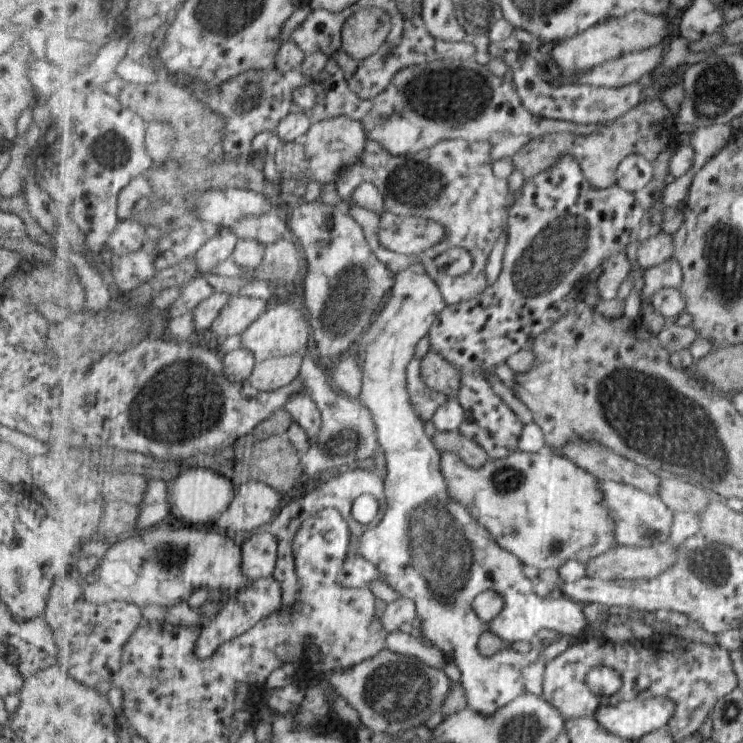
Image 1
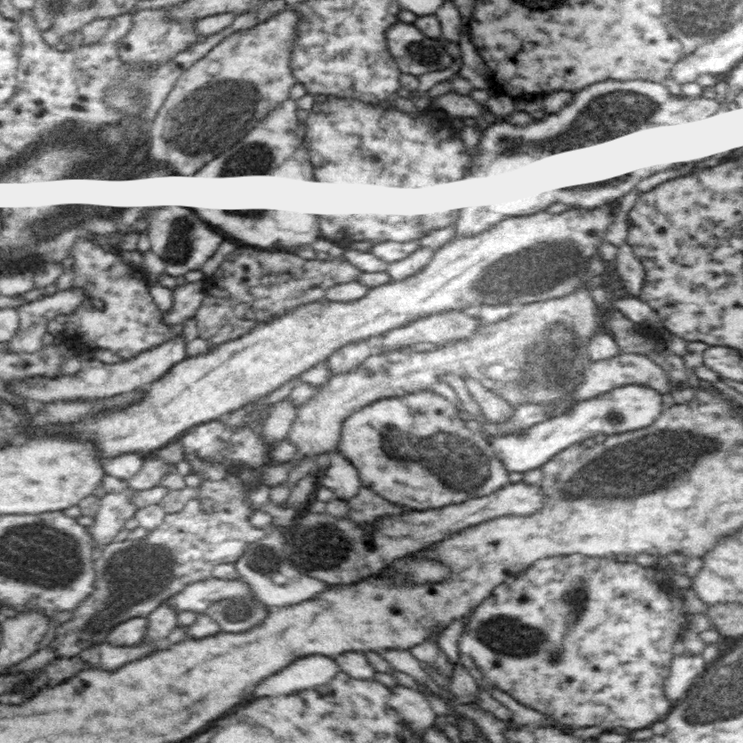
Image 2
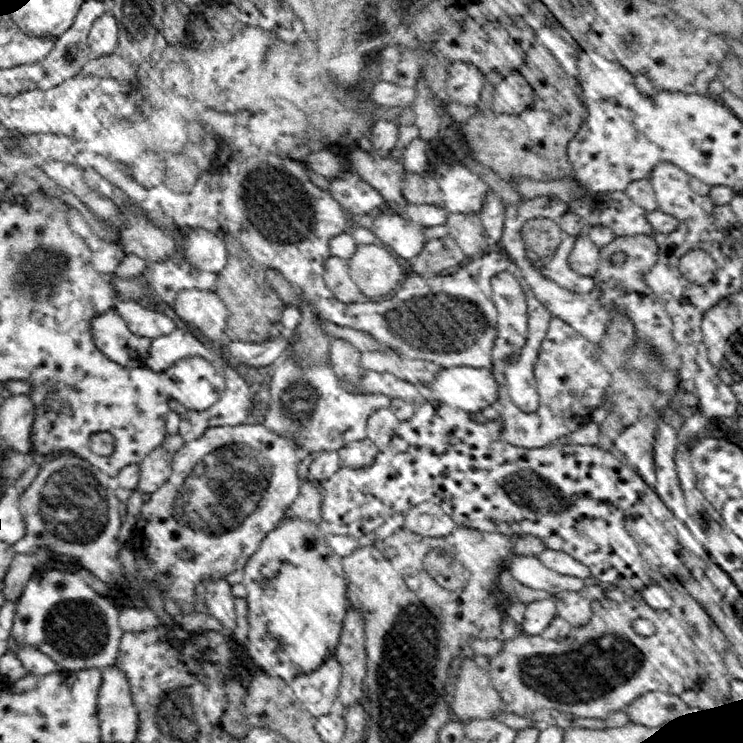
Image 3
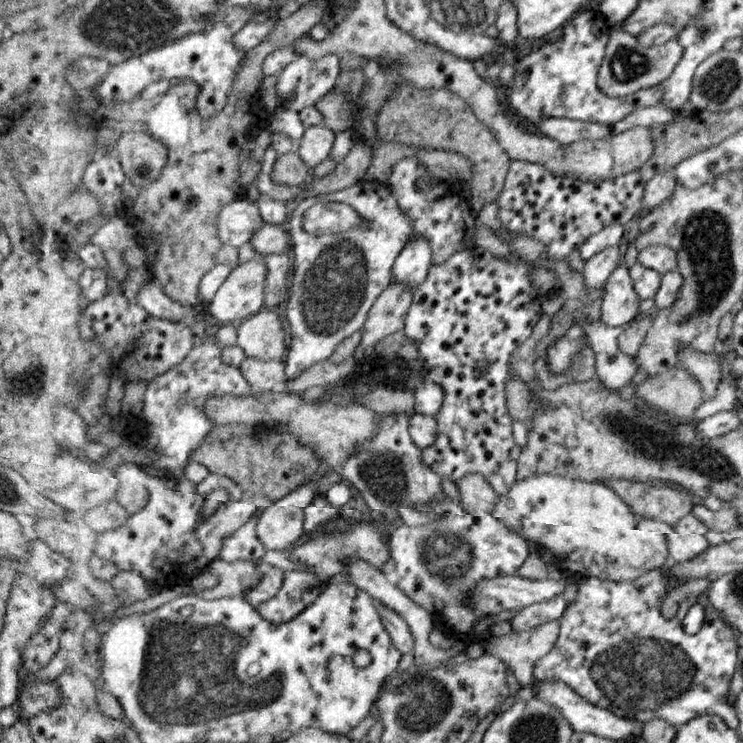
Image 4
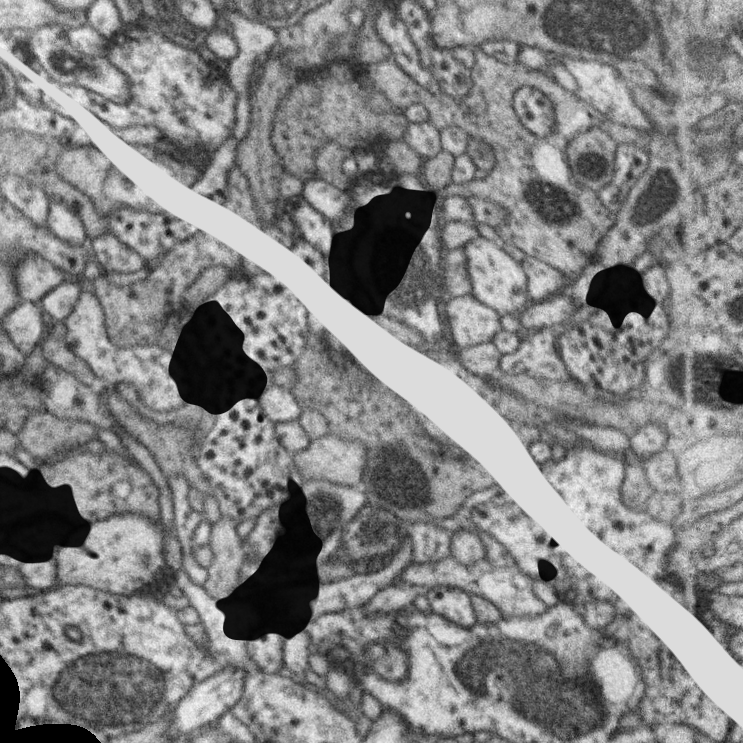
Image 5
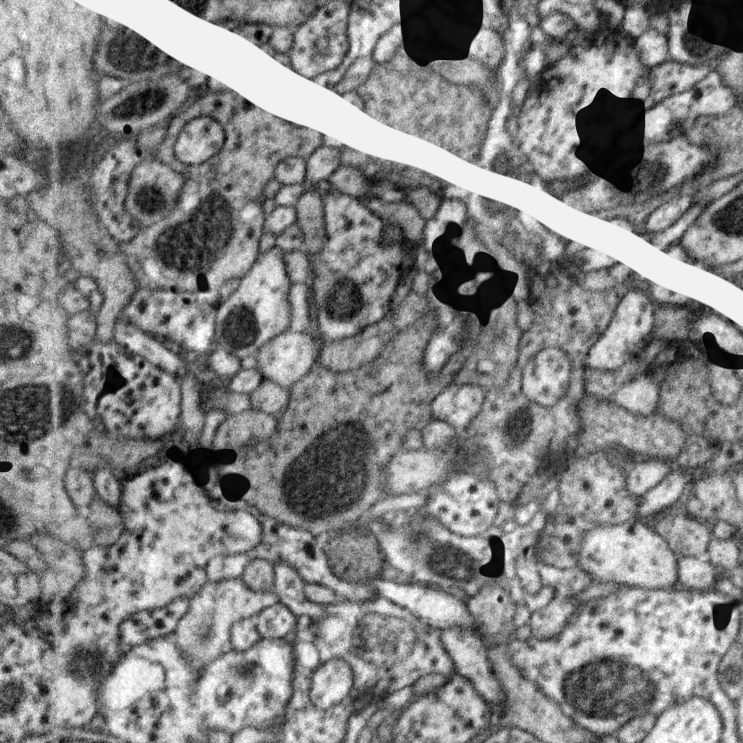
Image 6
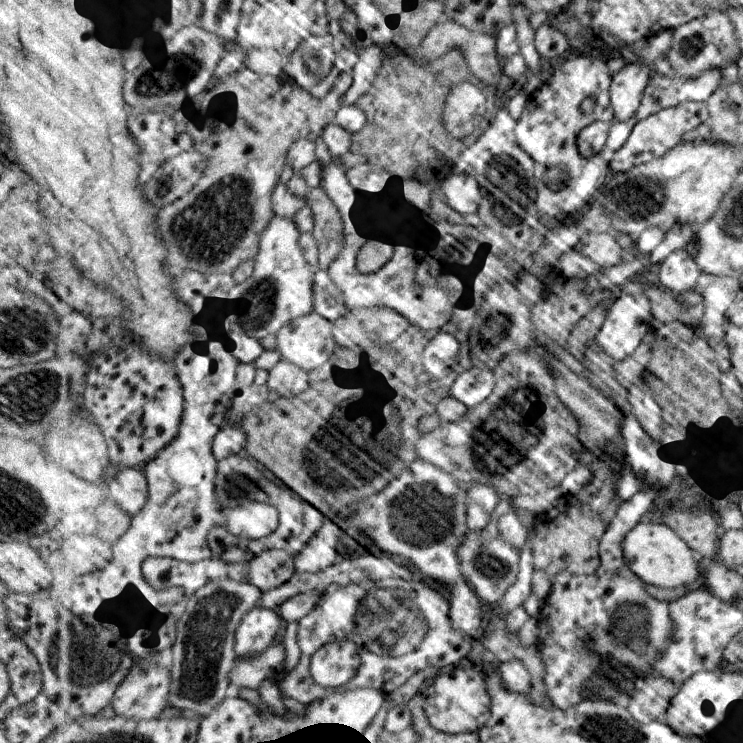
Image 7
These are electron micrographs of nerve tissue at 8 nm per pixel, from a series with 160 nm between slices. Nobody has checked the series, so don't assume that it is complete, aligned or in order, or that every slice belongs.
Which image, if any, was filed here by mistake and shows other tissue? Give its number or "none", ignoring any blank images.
2

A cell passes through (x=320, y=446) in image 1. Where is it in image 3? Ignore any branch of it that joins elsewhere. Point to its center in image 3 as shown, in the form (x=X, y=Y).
(x=309, y=405)

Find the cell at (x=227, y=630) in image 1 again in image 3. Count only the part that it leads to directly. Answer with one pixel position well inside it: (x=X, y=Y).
(x=110, y=336)

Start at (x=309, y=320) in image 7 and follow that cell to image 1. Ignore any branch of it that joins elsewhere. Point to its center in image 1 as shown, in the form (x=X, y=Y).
(x=282, y=332)

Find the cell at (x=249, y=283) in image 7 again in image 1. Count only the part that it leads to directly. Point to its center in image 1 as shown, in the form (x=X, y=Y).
(x=240, y=312)

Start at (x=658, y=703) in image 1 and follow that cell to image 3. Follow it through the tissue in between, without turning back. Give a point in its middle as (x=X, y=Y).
(x=118, y=717)

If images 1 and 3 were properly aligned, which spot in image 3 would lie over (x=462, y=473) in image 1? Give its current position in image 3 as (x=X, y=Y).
(x=305, y=490)

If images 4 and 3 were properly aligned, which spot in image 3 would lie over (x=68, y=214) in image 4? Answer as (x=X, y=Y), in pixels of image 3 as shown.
(x=425, y=48)

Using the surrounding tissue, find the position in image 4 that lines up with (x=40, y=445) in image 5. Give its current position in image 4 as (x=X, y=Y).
(x=665, y=417)

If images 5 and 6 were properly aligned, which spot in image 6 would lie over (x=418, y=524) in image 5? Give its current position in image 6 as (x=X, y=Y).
(x=300, y=532)

